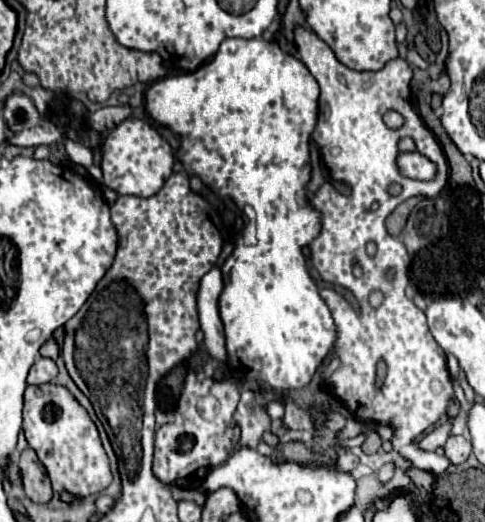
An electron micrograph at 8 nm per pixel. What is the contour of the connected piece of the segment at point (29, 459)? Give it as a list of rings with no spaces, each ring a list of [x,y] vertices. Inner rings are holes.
[[[26,447],[20,453],[18,467],[20,467],[22,485],[24,485],[26,495],[36,503],[48,503],[50,497],[52,497],[50,479],[48,479],[44,465],[40,463],[40,459],[36,457],[36,453],[30,447]]]

